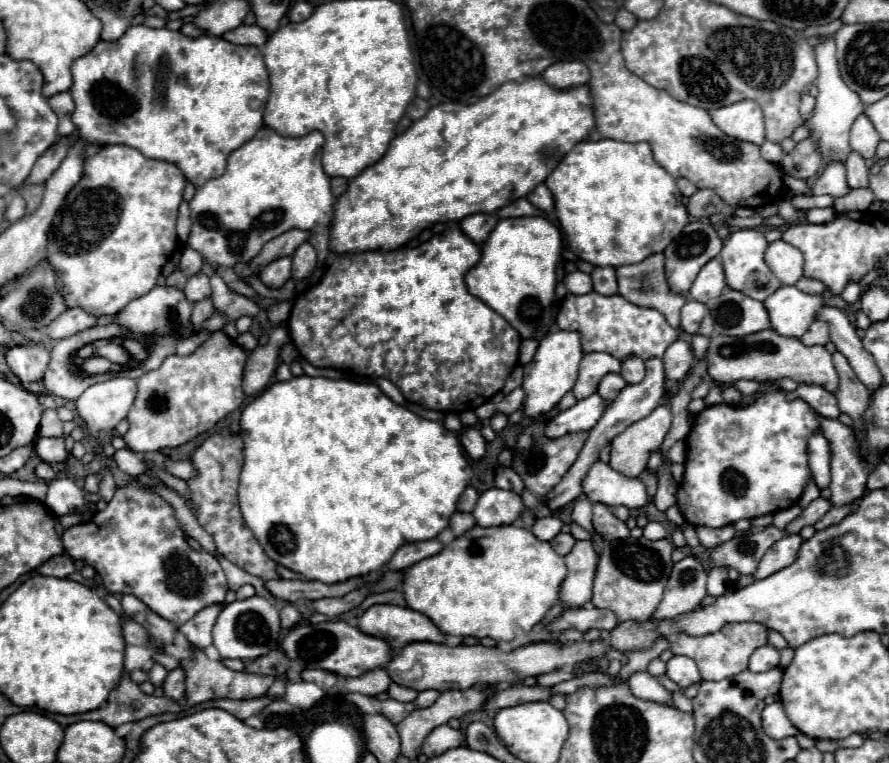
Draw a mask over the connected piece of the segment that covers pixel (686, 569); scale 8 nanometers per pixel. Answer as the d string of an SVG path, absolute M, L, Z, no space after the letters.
M684 557L674 565L662 603L654 611L654 619L672 619L692 611L706 597L706 571L696 557Z

